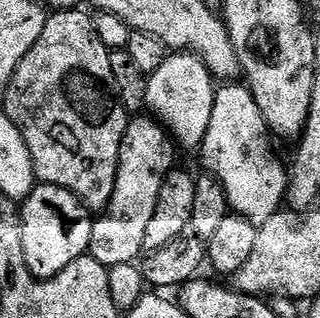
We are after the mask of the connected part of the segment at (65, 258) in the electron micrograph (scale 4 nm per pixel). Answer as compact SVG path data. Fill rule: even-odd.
M38 184L30 195L20 204L22 217L22 245L24 246L24 262L37 280L51 280L60 274L76 258L87 255L90 251L92 226L95 217L68 190L51 184Z

